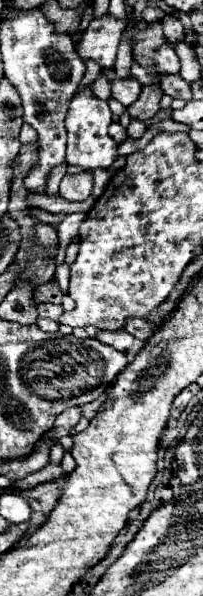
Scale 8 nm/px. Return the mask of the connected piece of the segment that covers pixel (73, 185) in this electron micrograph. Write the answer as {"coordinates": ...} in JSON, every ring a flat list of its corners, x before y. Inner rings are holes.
{"coordinates":[[81,172,81,174,67,174,61,180,61,196,69,202,81,202,87,196,91,196,93,190,93,174]]}

